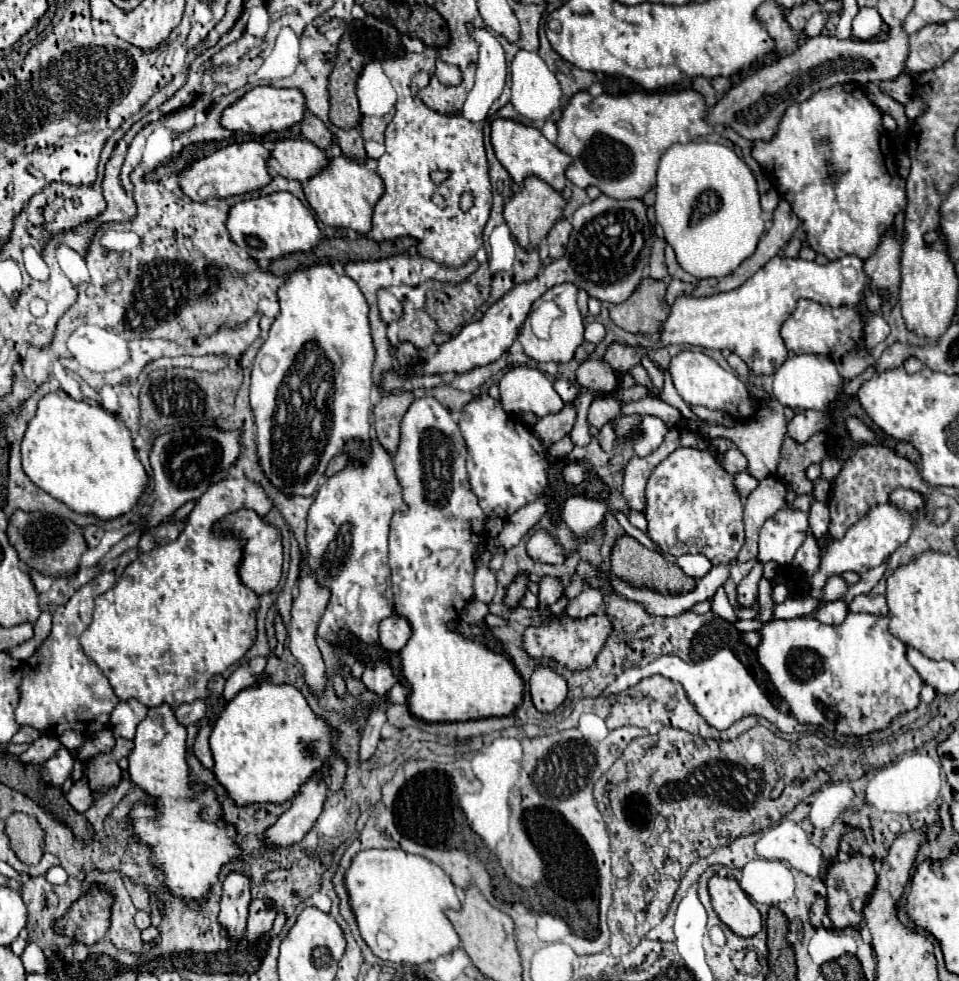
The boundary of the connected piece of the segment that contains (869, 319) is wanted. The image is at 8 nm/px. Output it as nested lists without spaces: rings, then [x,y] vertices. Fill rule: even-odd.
[[[870,314],[864,318],[864,344],[866,346],[876,346],[878,342],[882,342],[888,336],[888,332],[890,332],[890,328],[882,316]]]

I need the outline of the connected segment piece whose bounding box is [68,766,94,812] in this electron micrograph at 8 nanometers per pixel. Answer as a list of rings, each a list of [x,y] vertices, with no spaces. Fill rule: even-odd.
[[[86,766],[82,772],[82,778],[76,780],[68,792],[68,802],[76,812],[86,812],[94,804],[94,796],[88,788],[88,778],[86,778]]]

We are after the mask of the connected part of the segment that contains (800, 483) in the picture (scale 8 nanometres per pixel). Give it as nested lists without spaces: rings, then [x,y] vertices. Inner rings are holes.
[[[816,432],[804,444],[798,444],[790,438],[784,440],[778,478],[786,484],[788,490],[796,494],[812,494],[812,482],[806,476],[806,468],[814,462],[822,462],[828,456],[824,440],[824,432]]]

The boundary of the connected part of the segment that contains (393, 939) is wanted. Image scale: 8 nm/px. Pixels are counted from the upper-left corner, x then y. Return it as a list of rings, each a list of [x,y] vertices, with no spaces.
[[[388,848],[388,850],[362,850],[358,852],[344,876],[344,886],[348,892],[350,908],[354,912],[354,918],[358,922],[360,936],[368,944],[374,956],[396,962],[396,964],[422,964],[428,960],[436,960],[438,956],[450,954],[460,946],[460,938],[454,932],[450,920],[446,918],[446,908],[460,908],[460,900],[456,898],[454,884],[450,876],[432,860],[404,852],[400,848]]]

